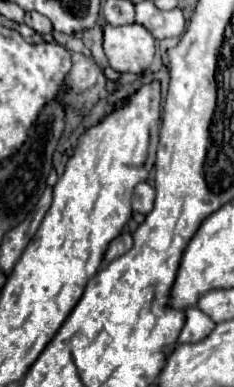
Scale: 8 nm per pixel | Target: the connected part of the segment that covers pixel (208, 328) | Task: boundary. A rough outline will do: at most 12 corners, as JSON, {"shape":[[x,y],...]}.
{"shape":[[199,308],[185,310],[179,344],[199,342],[215,330],[215,322]]}

